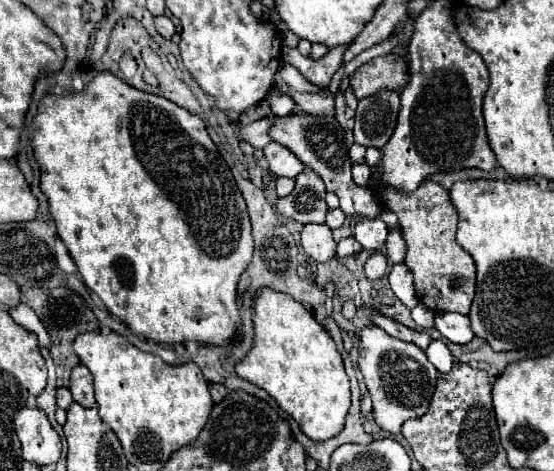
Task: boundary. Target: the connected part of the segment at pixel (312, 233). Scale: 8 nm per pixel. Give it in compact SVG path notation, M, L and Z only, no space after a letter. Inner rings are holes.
M307 223L301 231L301 247L305 255L317 263L329 261L331 257L335 257L335 241L327 225Z

